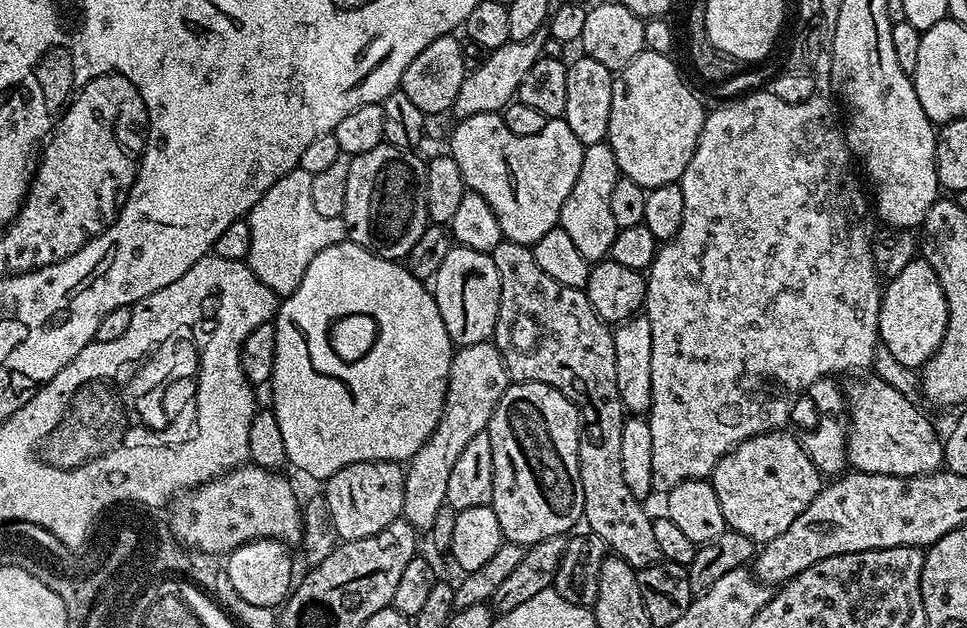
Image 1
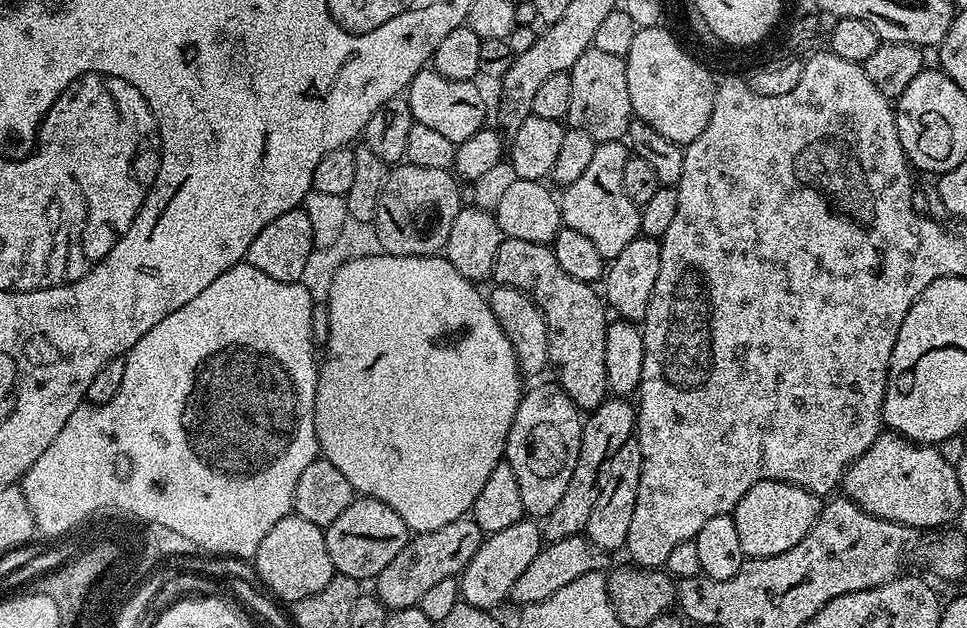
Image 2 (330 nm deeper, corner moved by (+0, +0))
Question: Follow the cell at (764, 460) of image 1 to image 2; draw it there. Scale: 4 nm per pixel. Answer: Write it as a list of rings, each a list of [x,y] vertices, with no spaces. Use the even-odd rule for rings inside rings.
[[[763,480],[750,490],[736,504],[731,513],[738,526],[738,539],[742,541],[745,557],[773,556],[790,550],[790,546],[798,546],[802,538],[814,526],[820,517],[821,497],[807,492],[797,484],[787,484],[781,480]]]

